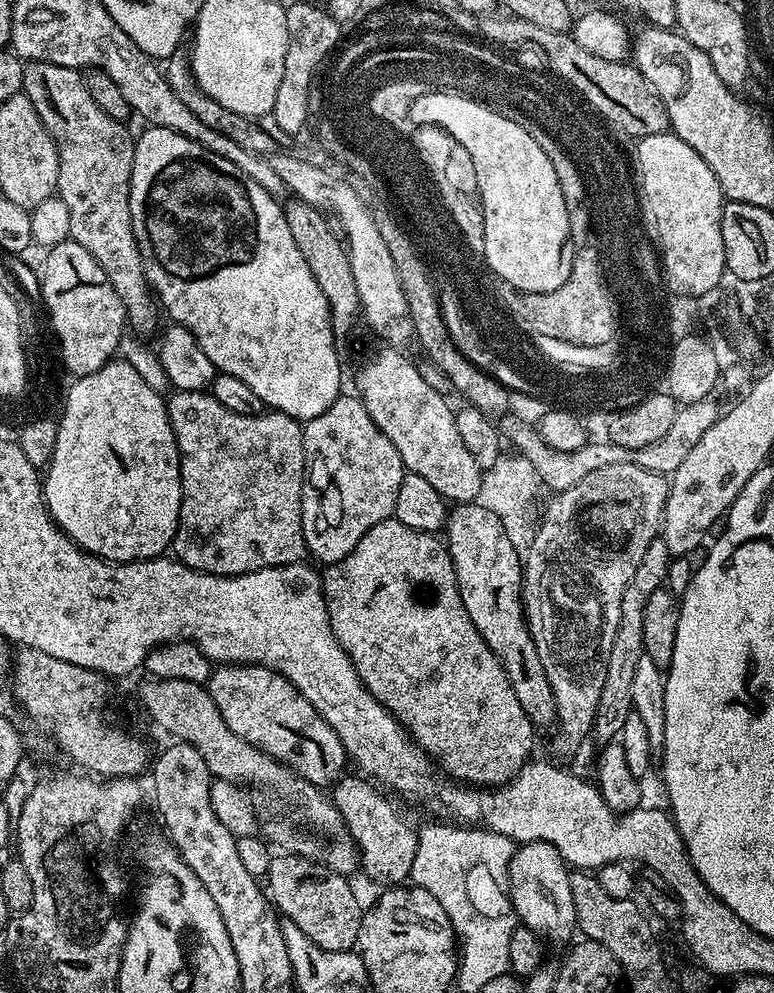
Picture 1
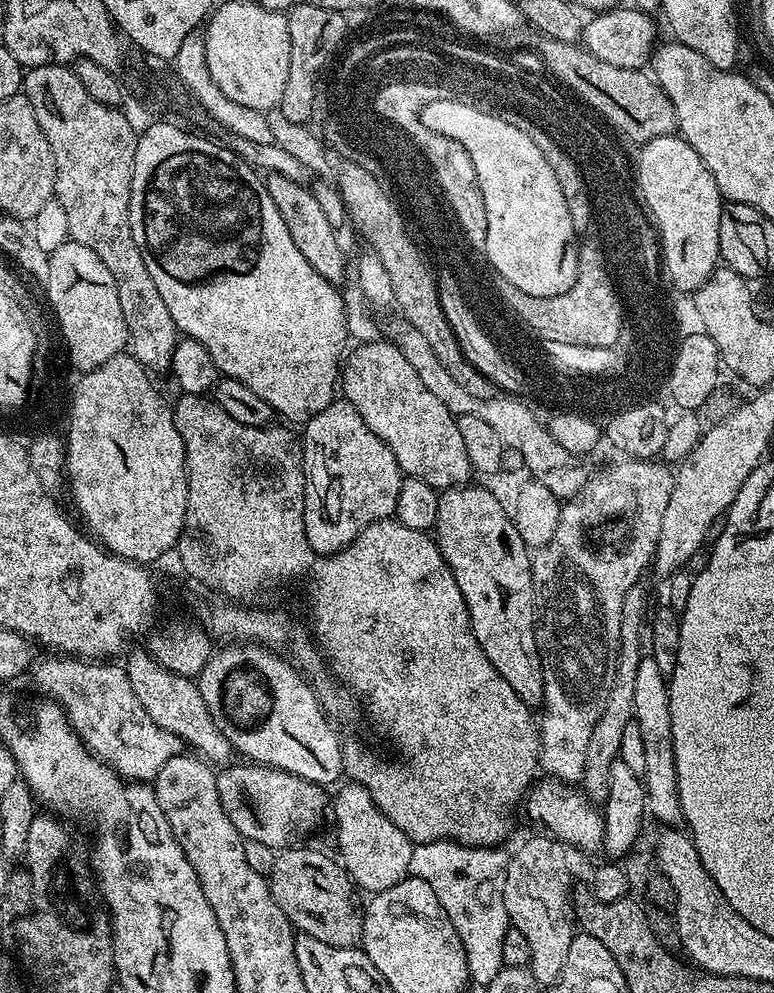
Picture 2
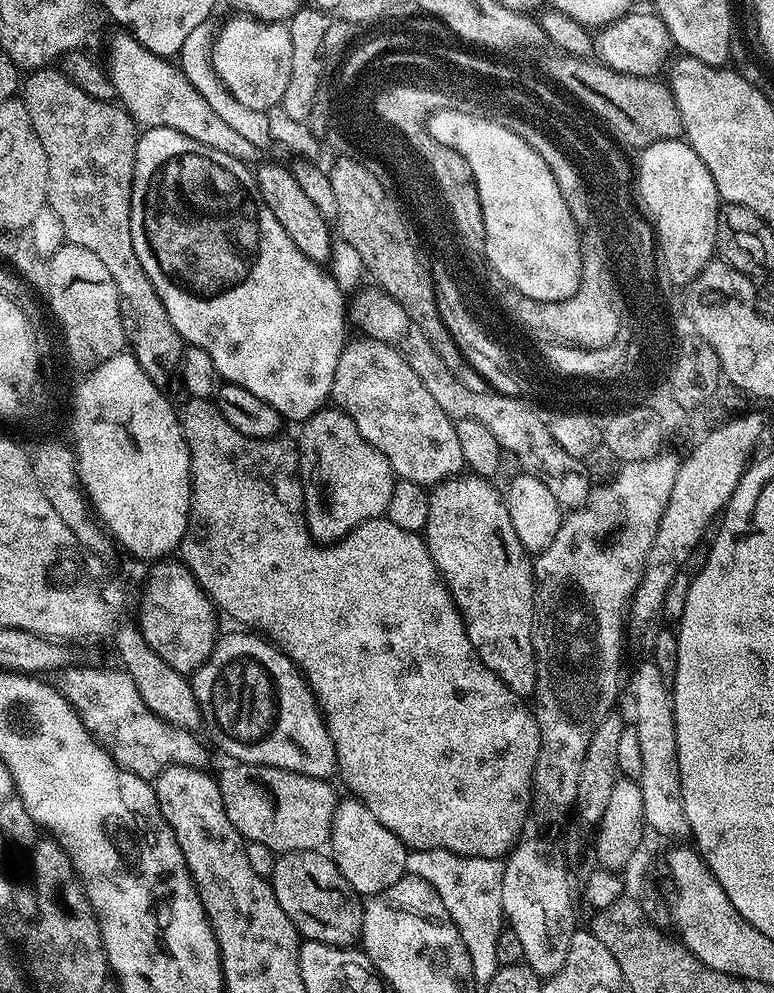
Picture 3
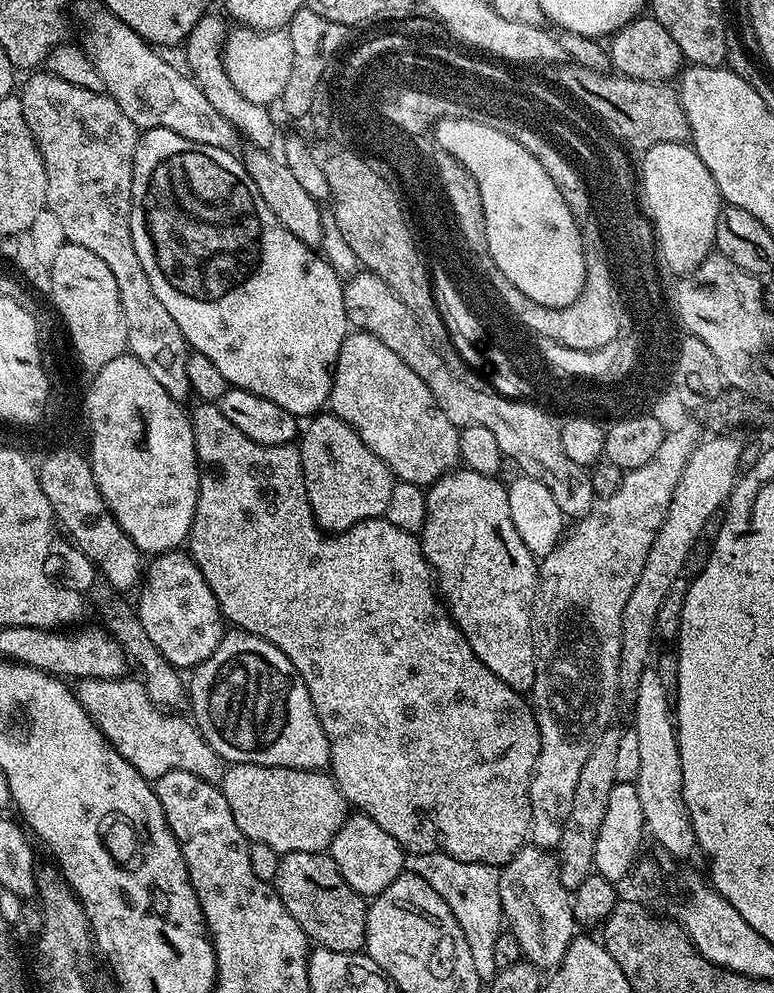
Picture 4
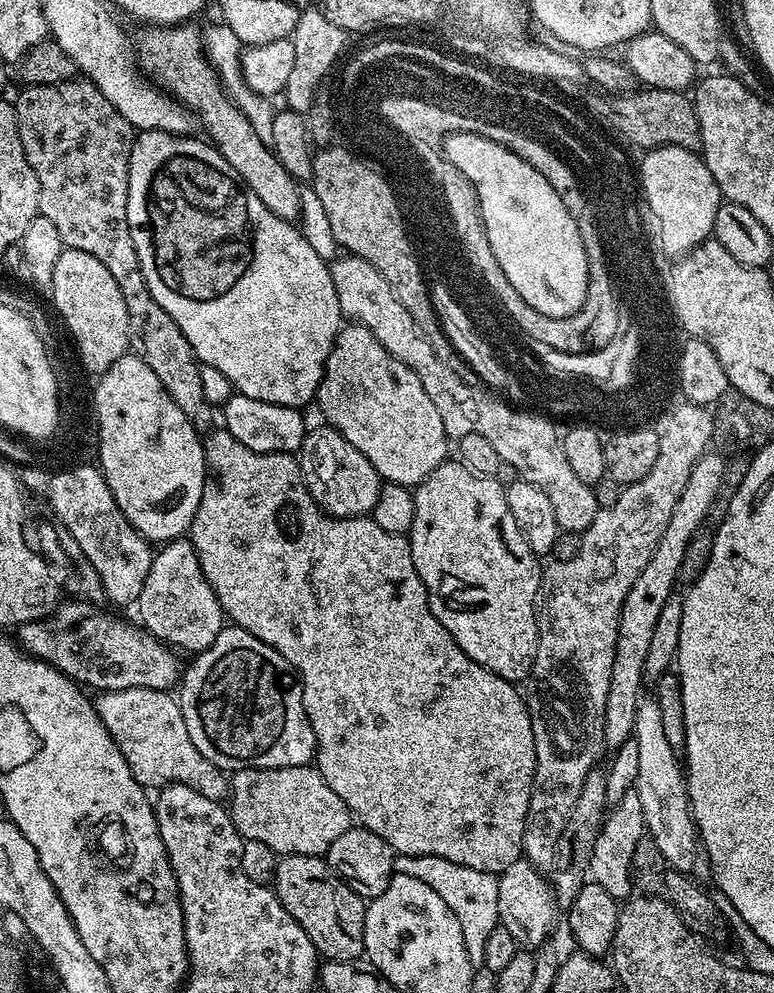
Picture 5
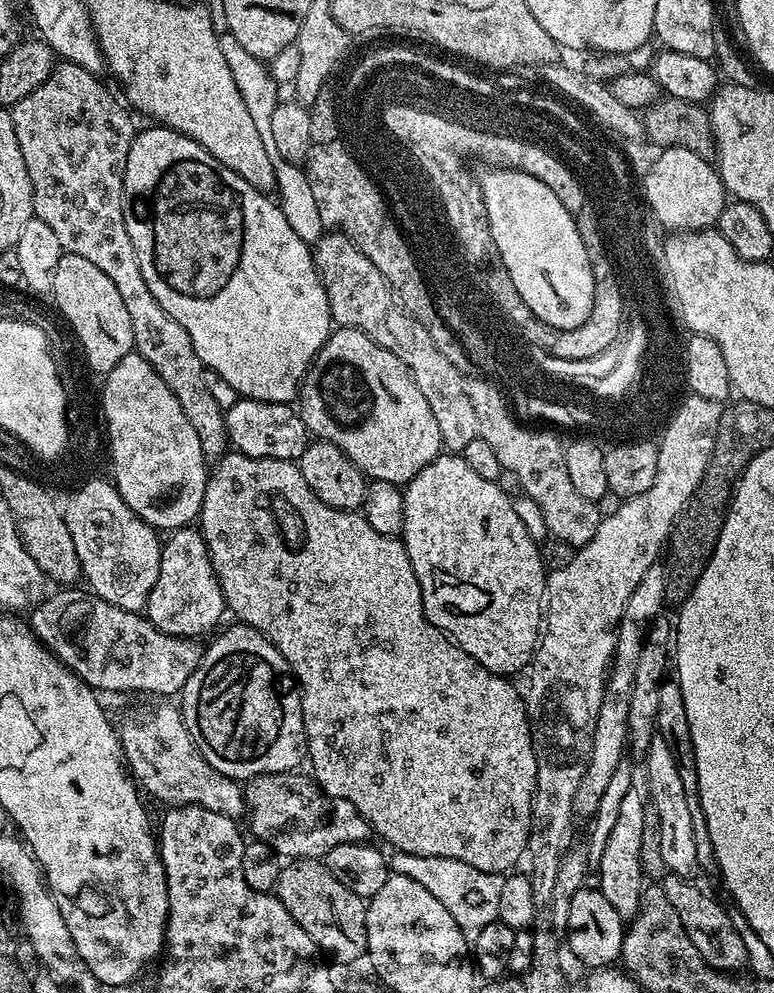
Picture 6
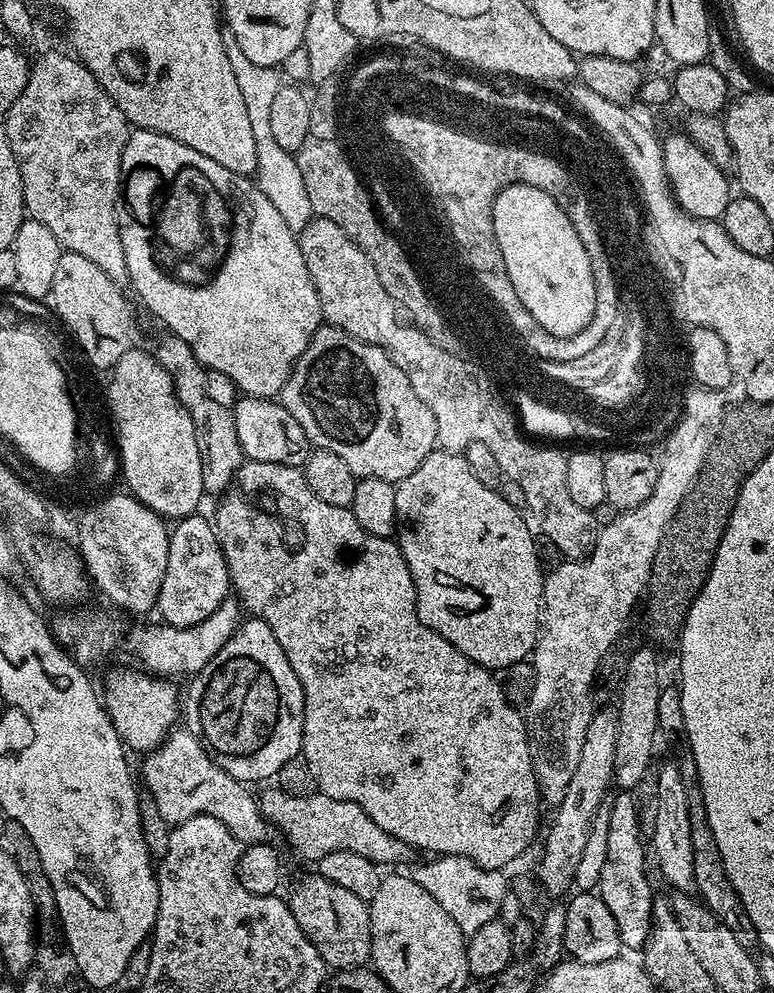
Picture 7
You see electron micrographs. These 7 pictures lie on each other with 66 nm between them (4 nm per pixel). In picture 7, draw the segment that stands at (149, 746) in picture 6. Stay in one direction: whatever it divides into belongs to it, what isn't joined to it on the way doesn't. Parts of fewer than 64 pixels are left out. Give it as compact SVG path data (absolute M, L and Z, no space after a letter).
M173 730L164 741L143 757L146 792L153 796L165 824L175 826L195 816L218 818L245 844L262 844L273 835L274 829L263 814L255 795L248 793L247 783L235 780L210 758L200 739L187 730Z

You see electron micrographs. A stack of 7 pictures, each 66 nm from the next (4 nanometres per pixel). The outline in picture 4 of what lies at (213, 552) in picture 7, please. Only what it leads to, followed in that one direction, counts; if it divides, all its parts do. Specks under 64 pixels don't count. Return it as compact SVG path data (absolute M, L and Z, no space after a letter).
M173 550L153 555L147 561L139 585L140 601L135 601L137 616L146 630L146 638L154 642L158 654L178 670L195 670L222 642L226 634L226 621L218 602L202 572L184 550Z

